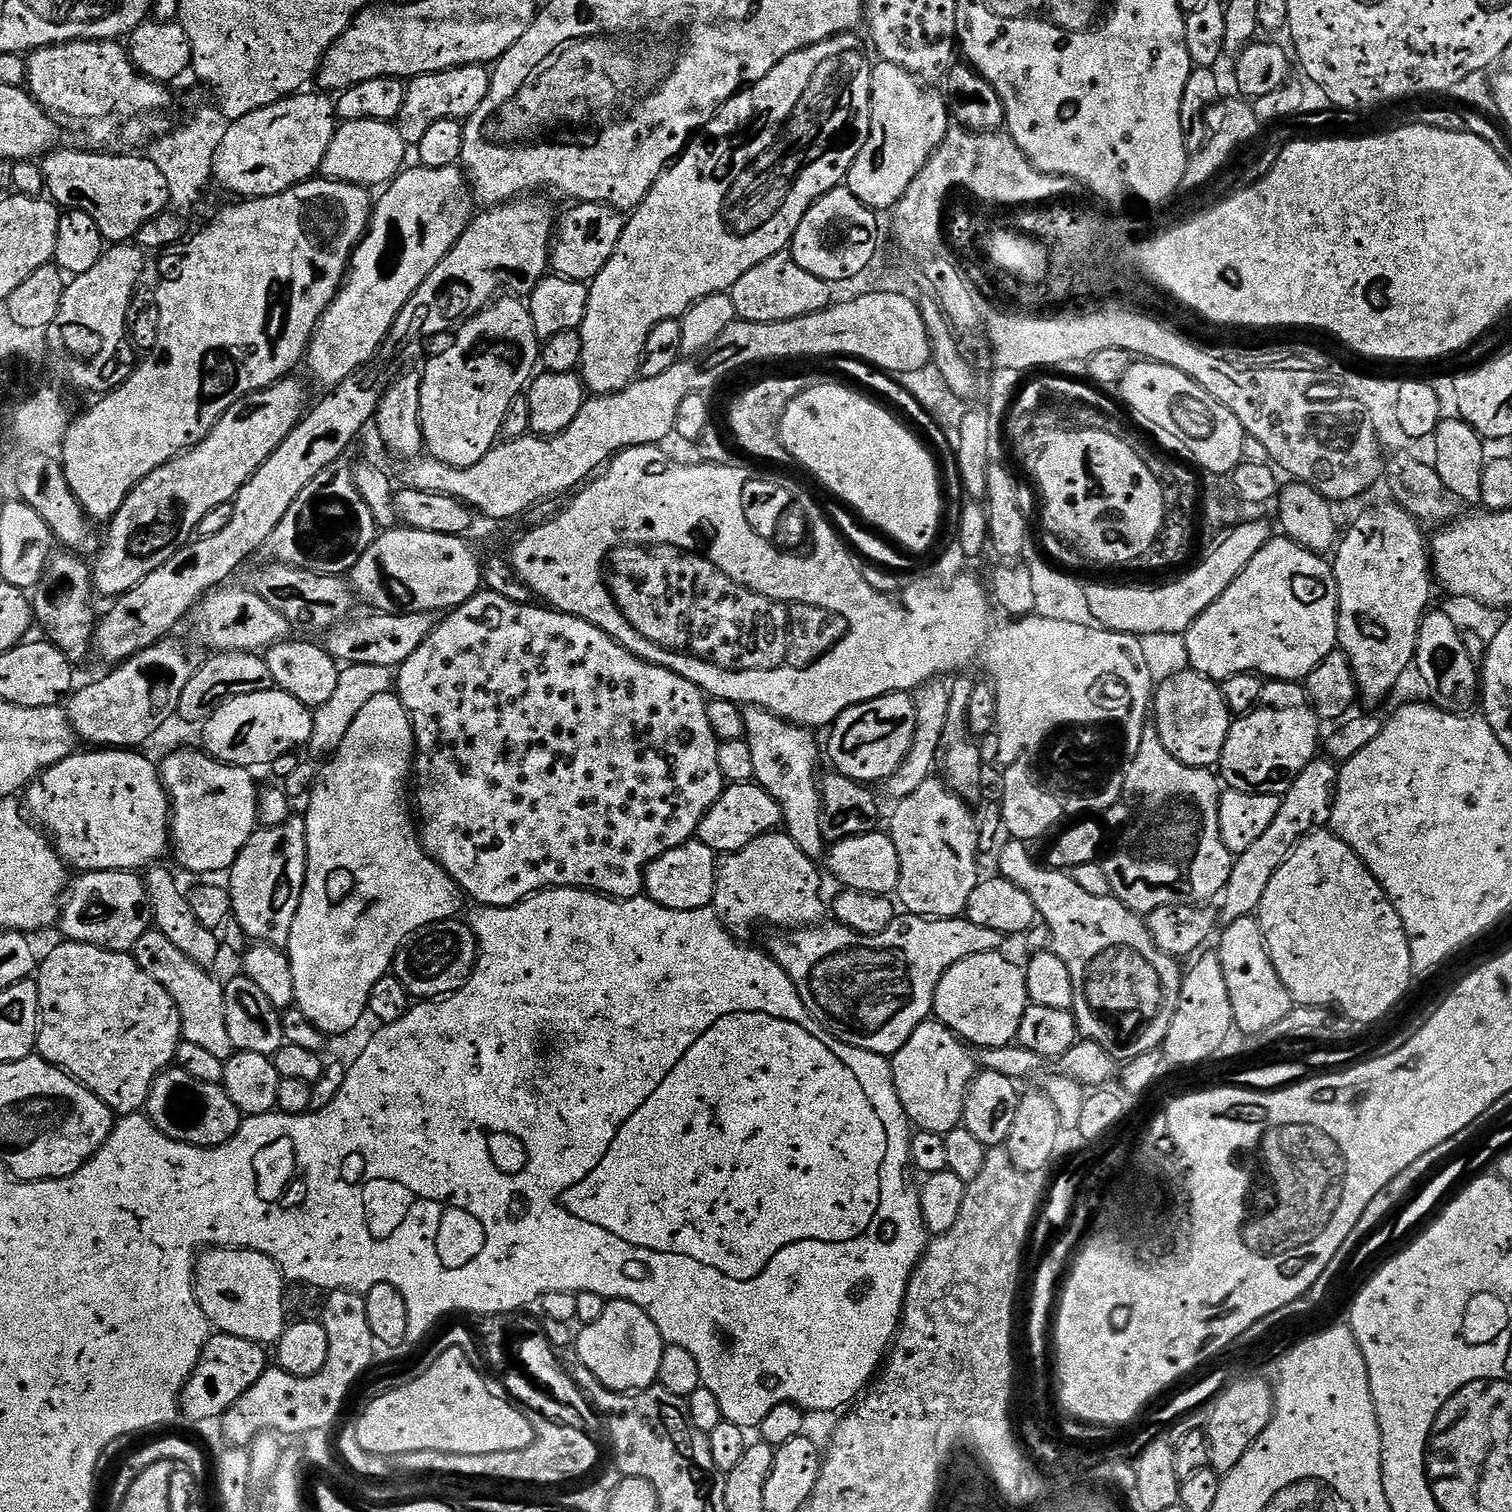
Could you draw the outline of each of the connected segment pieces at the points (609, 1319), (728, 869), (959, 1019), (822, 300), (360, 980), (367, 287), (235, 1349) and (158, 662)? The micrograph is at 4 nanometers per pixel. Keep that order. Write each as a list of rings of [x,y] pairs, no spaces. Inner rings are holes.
[[[609,1300],[602,1315],[594,1322],[583,1325],[574,1336],[575,1359],[611,1392],[635,1394],[653,1387],[660,1378],[665,1347],[650,1314],[646,1314],[642,1306],[634,1306],[634,1302],[625,1300]]]
[[[767,832],[754,838],[754,842],[742,846],[742,850],[729,852],[717,859],[716,885],[711,907],[716,917],[733,934],[741,934],[740,932],[754,927],[755,924],[773,924],[773,929],[776,930],[815,926],[826,916],[826,900],[824,904],[824,896],[820,893],[820,872],[816,867],[817,861],[802,854],[802,850],[798,850],[798,846],[788,837],[787,832]]]
[[[998,951],[962,958],[938,982],[932,1003],[935,1019],[969,1045],[976,1044],[977,1049],[1004,1048],[1013,1043],[1020,1035],[1022,1014],[1030,1003],[1024,968],[1004,955]]]
[[[785,250],[766,258],[766,262],[758,262],[754,270],[746,270],[746,274],[742,274],[742,278],[738,278],[736,285],[730,289],[730,295],[739,319],[769,324],[821,312],[833,303],[832,288],[829,281],[802,270],[791,251]]]
[[[387,692],[378,694],[378,698],[370,698],[362,710],[358,710],[358,718],[350,726],[346,738],[342,738],[340,747],[327,761],[324,769],[320,768],[318,779],[310,792],[312,801],[308,804],[308,812],[303,813],[306,826],[306,842],[308,843],[308,873],[304,879],[302,898],[298,902],[298,914],[294,914],[294,926],[290,926],[290,938],[286,945],[288,961],[294,970],[295,1007],[317,1028],[325,1037],[340,1036],[343,1032],[352,1032],[360,1024],[360,1019],[368,1012],[368,999],[370,990],[374,990],[378,978],[389,975],[393,967],[396,952],[404,945],[404,941],[418,930],[443,920],[451,920],[463,904],[466,897],[460,887],[450,878],[438,861],[432,859],[424,850],[423,843],[418,835],[417,825],[408,817],[408,800],[410,804],[410,777],[414,772],[414,757],[416,754],[416,739],[412,733],[412,719],[404,709],[399,695]]]
[[[415,167],[401,171],[379,193],[364,239],[352,252],[340,292],[322,314],[308,344],[306,368],[308,364],[309,374],[324,390],[335,388],[373,363],[371,360],[380,347],[385,347],[392,323],[406,302],[430,278],[434,266],[446,258],[474,215],[470,189],[459,167]]]
[[[213,1334],[202,1350],[196,1373],[189,1378],[188,1385],[180,1395],[180,1410],[183,1419],[219,1421],[224,1412],[230,1410],[230,1406],[234,1406],[234,1402],[238,1402],[238,1398],[242,1398],[242,1394],[246,1394],[246,1390],[250,1390],[250,1386],[254,1386],[254,1382],[258,1382],[265,1368],[269,1367],[270,1360],[269,1357],[268,1360],[264,1357],[264,1352],[265,1349],[261,1345],[250,1342],[246,1338]]]
[[[165,638],[159,644],[150,646],[136,656],[131,656],[123,664],[113,667],[109,676],[104,676],[85,688],[77,687],[66,704],[68,721],[72,723],[77,737],[81,741],[89,740],[92,743],[89,745],[103,746],[108,750],[139,749],[144,746],[140,744],[146,743],[171,716],[175,717],[179,713],[182,690],[186,690],[186,685],[190,683],[197,667],[197,661],[192,661],[191,654],[176,641],[176,638]]]

